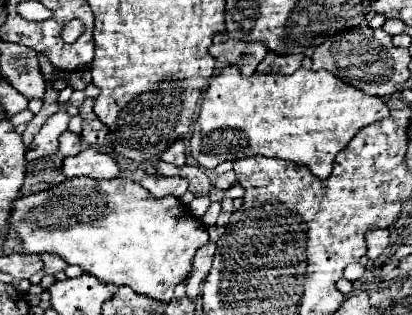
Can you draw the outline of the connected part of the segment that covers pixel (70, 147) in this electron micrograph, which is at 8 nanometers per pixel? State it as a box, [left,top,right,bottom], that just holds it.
[60,130,82,156]

